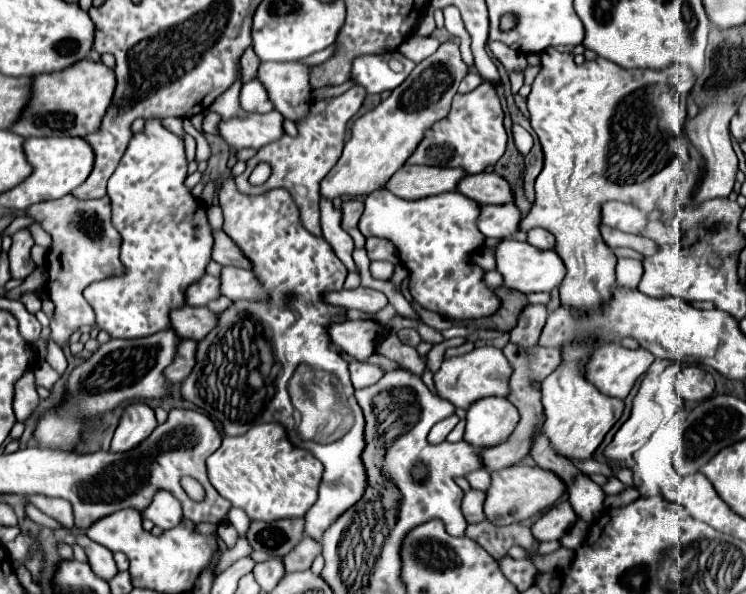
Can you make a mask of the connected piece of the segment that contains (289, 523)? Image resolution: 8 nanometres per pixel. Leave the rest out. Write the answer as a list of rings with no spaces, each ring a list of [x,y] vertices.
[[[280,519],[274,523],[250,521],[246,539],[254,551],[284,557],[304,537],[304,519]]]

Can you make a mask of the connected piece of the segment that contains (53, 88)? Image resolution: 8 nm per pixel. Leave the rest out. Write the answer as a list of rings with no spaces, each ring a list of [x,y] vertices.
[[[82,59],[62,71],[36,75],[32,79],[30,101],[22,109],[10,131],[22,137],[84,137],[98,131],[100,121],[114,95],[116,77],[104,63]]]

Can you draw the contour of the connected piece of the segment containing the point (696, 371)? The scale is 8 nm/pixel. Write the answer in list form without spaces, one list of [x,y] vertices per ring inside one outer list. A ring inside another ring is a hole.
[[[684,365],[676,377],[674,389],[684,401],[702,401],[714,393],[714,379],[696,365]]]

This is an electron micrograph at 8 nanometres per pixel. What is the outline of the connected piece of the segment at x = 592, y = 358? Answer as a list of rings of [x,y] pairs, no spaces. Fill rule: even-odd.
[[[610,343],[600,345],[592,351],[592,355],[588,355],[582,363],[582,373],[600,393],[624,399],[652,361],[654,355],[642,347],[632,351],[618,343]]]

